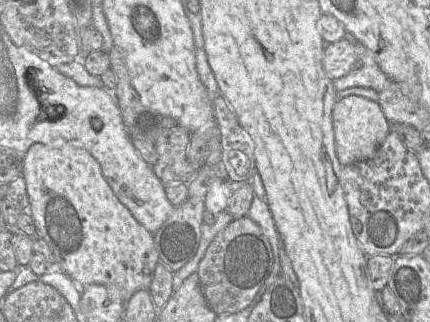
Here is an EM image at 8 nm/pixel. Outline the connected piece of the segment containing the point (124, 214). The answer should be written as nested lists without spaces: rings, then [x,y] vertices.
[[[34,143],[24,154],[21,176],[26,182],[28,213],[33,218],[37,233],[53,252],[56,269],[64,271],[81,288],[88,284],[103,284],[108,289],[115,289],[124,302],[138,290],[149,290],[160,262],[154,235],[115,196],[98,161],[84,147]]]

